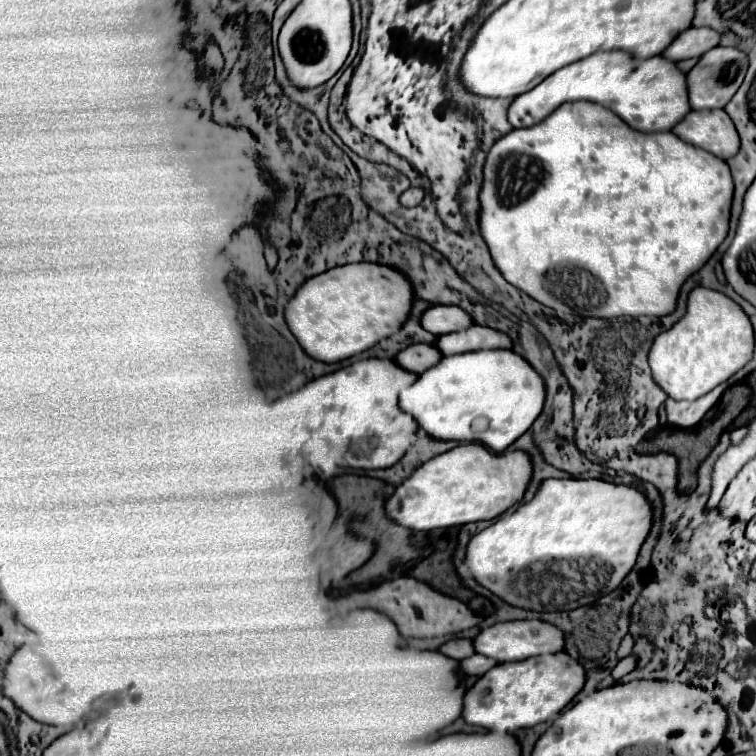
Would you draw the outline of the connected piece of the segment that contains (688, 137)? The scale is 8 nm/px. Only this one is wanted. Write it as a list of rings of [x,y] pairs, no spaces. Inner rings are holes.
[[[693,110],[673,128],[673,132],[681,140],[723,160],[733,158],[741,148],[737,128],[725,110]]]

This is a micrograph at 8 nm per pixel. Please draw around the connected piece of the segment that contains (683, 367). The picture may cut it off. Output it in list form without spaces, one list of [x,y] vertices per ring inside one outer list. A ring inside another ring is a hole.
[[[699,286],[689,294],[687,314],[655,338],[649,366],[657,384],[673,400],[697,400],[739,372],[753,358],[753,348],[753,326],[745,310],[729,296]]]

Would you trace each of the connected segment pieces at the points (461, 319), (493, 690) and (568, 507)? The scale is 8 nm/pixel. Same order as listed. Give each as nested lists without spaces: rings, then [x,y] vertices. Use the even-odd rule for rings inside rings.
[[[431,306],[423,314],[421,324],[425,330],[441,336],[473,326],[473,318],[463,308],[457,306]]]
[[[557,652],[523,662],[497,664],[483,674],[465,694],[463,718],[469,724],[481,726],[491,732],[515,732],[547,722],[559,714],[585,686],[585,668],[577,664],[577,658]]]
[[[583,478],[545,480],[539,488],[539,494],[535,494],[531,500],[525,498],[521,504],[515,504],[493,526],[485,528],[475,538],[471,538],[465,564],[481,586],[489,588],[493,594],[497,594],[505,602],[513,602],[513,600],[517,600],[517,596],[513,596],[513,588],[509,588],[509,584],[531,586],[535,576],[547,578],[541,570],[545,566],[545,572],[547,572],[549,562],[595,560],[595,564],[599,564],[599,566],[589,566],[589,570],[585,572],[589,576],[583,576],[583,578],[589,578],[587,582],[585,580],[557,582],[557,578],[553,582],[553,588],[565,586],[565,592],[571,598],[571,610],[573,610],[573,608],[579,608],[585,604],[593,604],[593,600],[613,592],[621,584],[621,580],[633,570],[639,550],[651,532],[651,524],[653,524],[653,506],[651,506],[649,498],[645,496],[645,492],[641,492],[639,488],[593,480],[593,478],[589,478],[589,480],[583,480]]]

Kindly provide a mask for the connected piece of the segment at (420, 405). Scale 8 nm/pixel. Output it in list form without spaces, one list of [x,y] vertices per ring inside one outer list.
[[[477,350],[455,356],[445,356],[437,366],[419,374],[417,382],[401,392],[399,406],[413,414],[421,430],[437,440],[483,442],[493,452],[505,452],[519,436],[523,436],[541,414],[545,404],[545,380],[537,370],[513,350]]]

